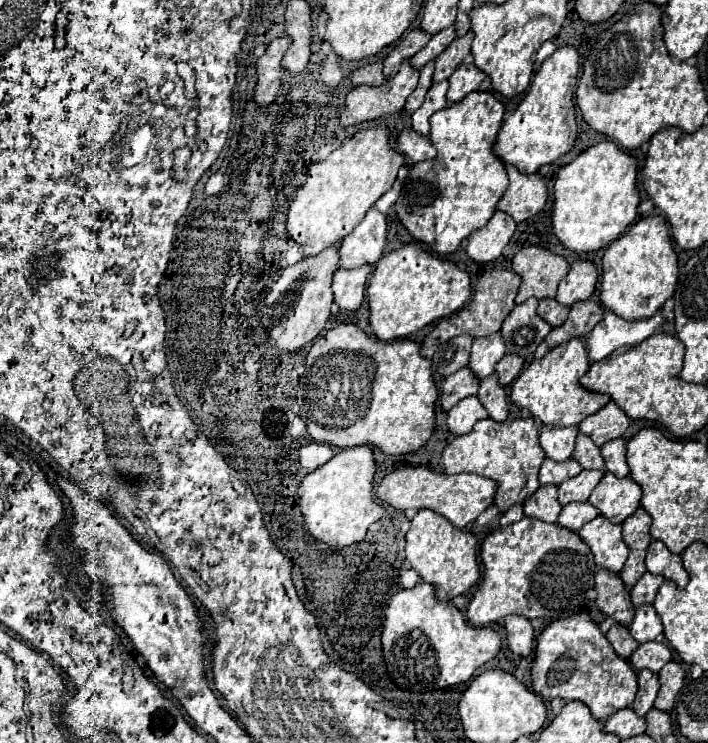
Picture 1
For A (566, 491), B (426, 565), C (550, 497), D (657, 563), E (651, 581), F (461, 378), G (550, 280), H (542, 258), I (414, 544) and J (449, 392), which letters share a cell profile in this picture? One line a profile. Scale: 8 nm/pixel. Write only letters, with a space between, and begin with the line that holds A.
A
B I
C
D
E
F J
G H

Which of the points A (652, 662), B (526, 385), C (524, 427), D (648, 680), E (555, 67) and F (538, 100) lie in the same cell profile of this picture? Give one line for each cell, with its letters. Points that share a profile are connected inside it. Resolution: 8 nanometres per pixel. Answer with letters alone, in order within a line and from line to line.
A
B
C
D
E F

